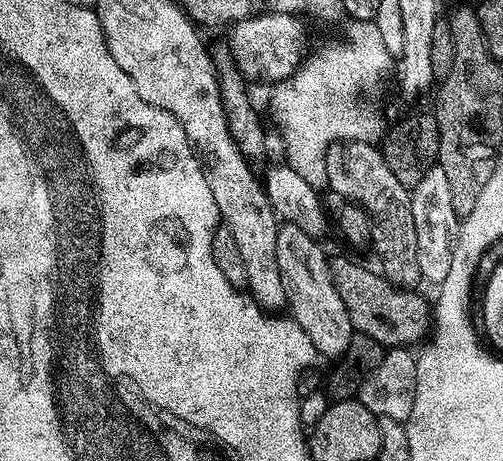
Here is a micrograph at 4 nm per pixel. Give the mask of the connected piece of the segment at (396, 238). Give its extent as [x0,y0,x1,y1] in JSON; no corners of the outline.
[325,140,423,290]

